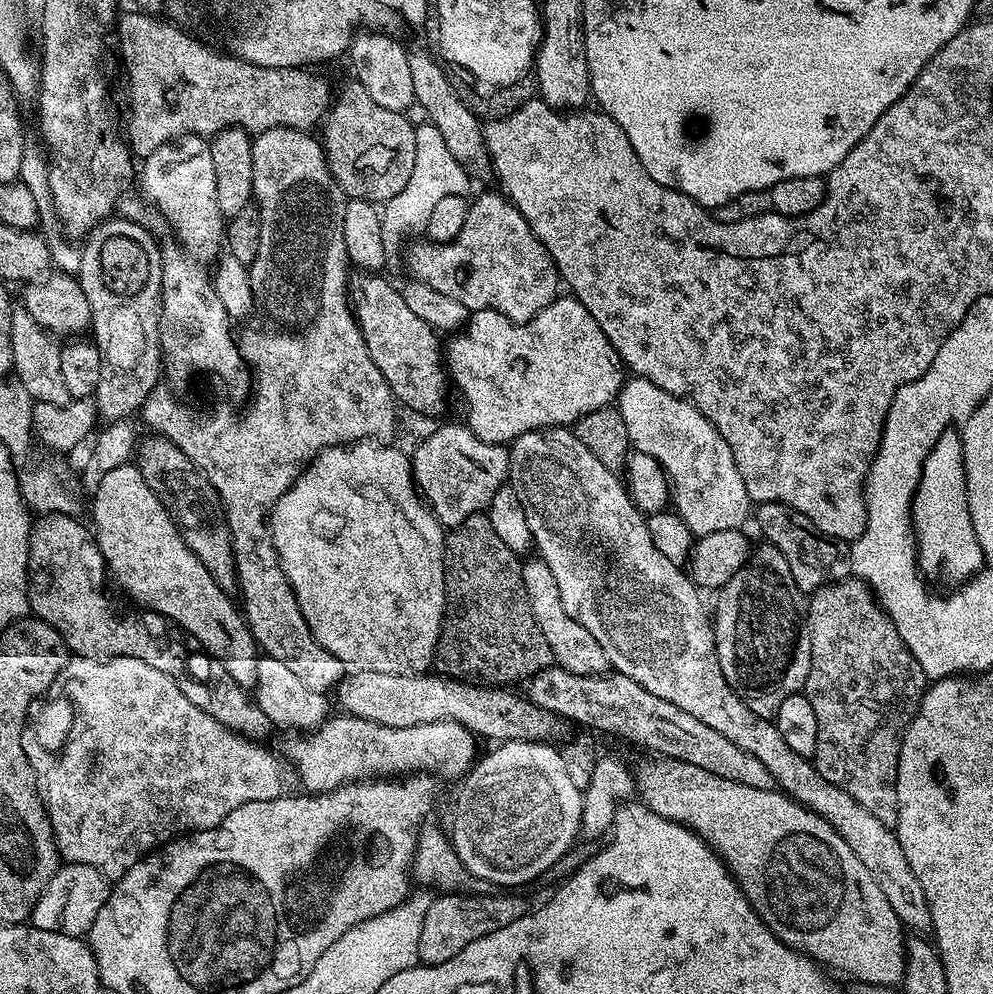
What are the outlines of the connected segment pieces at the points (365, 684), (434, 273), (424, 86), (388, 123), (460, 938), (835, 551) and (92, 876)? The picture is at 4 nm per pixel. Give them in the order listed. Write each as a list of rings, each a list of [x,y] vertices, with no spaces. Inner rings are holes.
[[[353,671],[345,675],[336,685],[334,695],[340,703],[341,713],[366,718],[370,722],[378,722],[382,726],[418,726],[422,722],[442,722],[453,720],[475,732],[477,737],[484,736],[491,742],[506,740],[542,740],[551,741],[552,731],[556,728],[558,717],[553,712],[542,710],[542,706],[534,706],[527,695],[515,696],[515,691],[504,686],[485,686],[466,680],[457,680],[443,674],[421,674],[407,676],[406,674],[378,674],[377,672]]]
[[[484,192],[477,200],[473,199],[469,203],[466,226],[458,238],[414,245],[408,252],[408,268],[415,279],[456,298],[472,312],[489,308],[510,318],[515,324],[524,324],[534,319],[551,300],[556,299],[556,284],[561,283],[560,273],[556,271],[556,264],[550,258],[546,246],[542,246],[534,230],[530,230],[524,215],[507,196],[496,192]]]
[[[414,46],[408,48],[410,78],[414,81],[416,104],[419,107],[424,107],[424,112],[428,115],[425,117],[434,126],[438,126],[442,139],[446,142],[447,148],[450,149],[450,154],[454,154],[454,158],[462,167],[467,168],[469,173],[472,174],[488,172],[490,161],[484,141],[482,120],[479,120],[468,109],[467,102],[460,97],[459,90],[452,85],[451,78],[444,73],[445,65],[439,59],[437,60],[424,48],[414,48]]]
[[[354,78],[349,79],[349,84],[341,92],[339,89],[323,117],[322,143],[332,178],[338,181],[345,197],[386,202],[394,198],[394,194],[402,194],[402,186],[410,182],[410,173],[414,171],[416,129],[408,118],[405,113],[378,106],[378,102],[366,94],[366,86]]]
[[[440,894],[435,897],[426,910],[426,918],[422,921],[422,934],[418,937],[416,959],[421,964],[441,964],[458,950],[466,950],[470,942],[482,938],[486,934],[494,934],[494,930],[502,930],[502,926],[510,926],[518,918],[530,911],[530,903],[520,894],[493,894],[491,896],[473,896],[471,894]]]
[[[766,502],[755,505],[754,520],[755,516],[756,524],[764,535],[763,539],[775,546],[782,554],[782,558],[786,558],[786,563],[790,565],[790,574],[794,574],[794,582],[801,592],[817,592],[824,585],[834,584],[849,575],[850,556],[845,545],[818,530],[818,526],[814,526],[814,522],[806,518],[806,514],[782,502]]]
[[[65,863],[57,868],[46,890],[32,905],[31,927],[54,930],[67,936],[87,937],[88,931],[94,926],[94,918],[98,918],[98,910],[106,906],[109,891],[110,881],[94,866]]]

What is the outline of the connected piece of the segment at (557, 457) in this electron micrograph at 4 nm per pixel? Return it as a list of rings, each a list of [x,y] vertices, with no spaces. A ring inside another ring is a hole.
[[[564,426],[536,428],[522,434],[511,441],[508,454],[508,480],[512,489],[520,493],[535,551],[539,559],[550,566],[554,579],[558,581],[558,594],[562,594],[566,614],[570,614],[570,618],[586,626],[586,630],[598,638],[598,646],[602,646],[609,665],[615,671],[626,674],[626,678],[634,678],[638,686],[646,686],[650,694],[658,694],[658,698],[674,702],[678,710],[694,714],[698,722],[706,722],[710,730],[718,730],[722,738],[730,738],[734,746],[742,746],[746,754],[754,754],[754,758],[758,758],[758,762],[770,770],[779,791],[797,804],[804,805],[809,812],[817,812],[844,839],[846,846],[854,850],[858,862],[866,866],[870,878],[874,878],[882,894],[886,894],[886,902],[890,902],[894,914],[898,914],[901,925],[912,934],[927,933],[932,927],[930,908],[918,878],[914,878],[914,870],[910,870],[910,862],[906,862],[906,854],[902,854],[895,831],[858,806],[850,794],[826,782],[809,757],[794,754],[794,750],[786,746],[782,734],[778,734],[775,723],[769,717],[754,714],[754,710],[750,710],[744,699],[728,685],[716,657],[714,624],[709,613],[708,616],[704,613],[701,593],[681,565],[670,562],[666,554],[655,548],[645,513],[628,496],[625,481],[602,466],[602,462],[598,462],[598,458],[594,458],[594,454],[582,446],[575,431]]]

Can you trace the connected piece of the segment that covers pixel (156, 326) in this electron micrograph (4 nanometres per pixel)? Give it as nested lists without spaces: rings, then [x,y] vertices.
[[[109,218],[92,229],[86,238],[88,242],[81,249],[78,279],[91,304],[90,332],[102,358],[102,378],[98,378],[94,399],[99,419],[104,422],[127,420],[132,416],[131,412],[139,413],[148,395],[162,380],[160,296],[163,251],[144,226],[137,221]]]

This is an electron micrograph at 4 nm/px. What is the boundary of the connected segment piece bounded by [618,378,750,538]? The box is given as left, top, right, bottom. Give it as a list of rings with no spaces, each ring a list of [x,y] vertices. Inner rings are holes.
[[[639,378],[625,379],[618,397],[618,407],[622,414],[622,422],[626,422],[626,434],[628,435],[628,443],[635,451],[642,454],[650,454],[657,462],[660,463],[660,469],[668,476],[670,485],[670,504],[676,515],[682,518],[682,522],[692,532],[693,537],[699,538],[706,534],[714,534],[718,530],[734,530],[735,528],[743,529],[744,519],[750,516],[750,501],[746,494],[746,482],[742,482],[742,474],[738,474],[738,466],[734,462],[734,454],[730,450],[730,446],[726,446],[726,438],[722,438],[722,434],[718,434],[718,430],[714,430],[714,426],[699,410],[692,405],[691,400],[670,394],[666,390],[662,390],[658,386],[654,386],[654,382],[649,380],[641,380]]]

